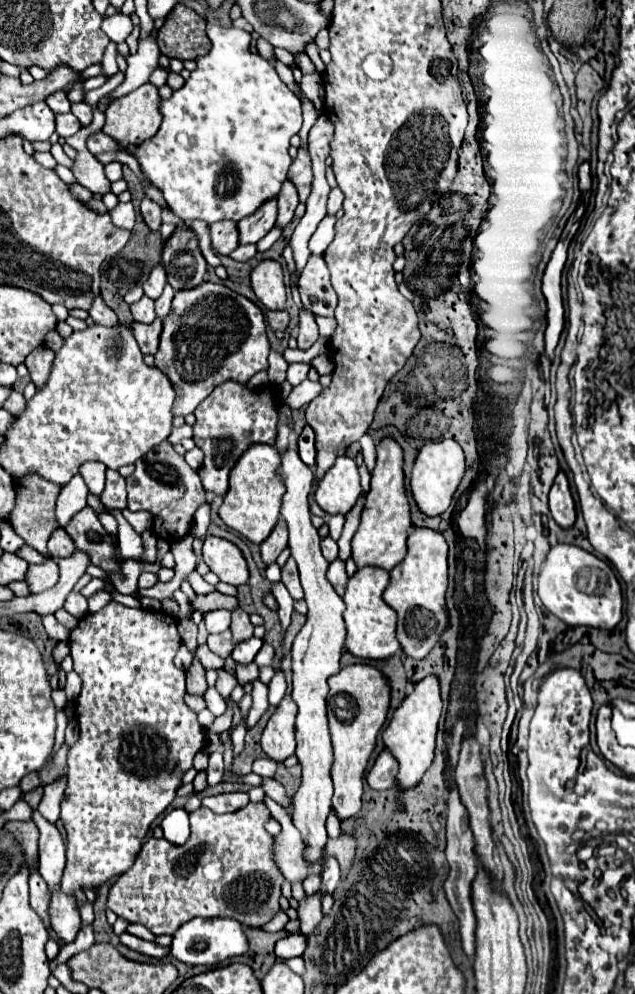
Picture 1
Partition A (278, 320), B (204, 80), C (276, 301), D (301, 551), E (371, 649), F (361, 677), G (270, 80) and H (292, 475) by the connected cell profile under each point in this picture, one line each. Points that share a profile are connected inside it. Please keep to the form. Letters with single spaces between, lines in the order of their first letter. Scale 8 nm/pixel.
A
B G
C
D H
E
F

